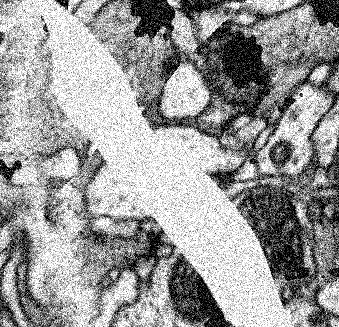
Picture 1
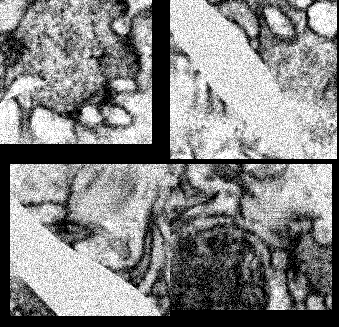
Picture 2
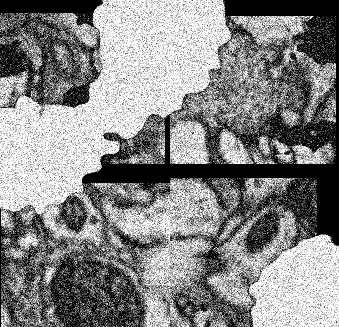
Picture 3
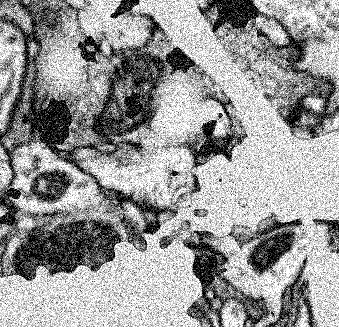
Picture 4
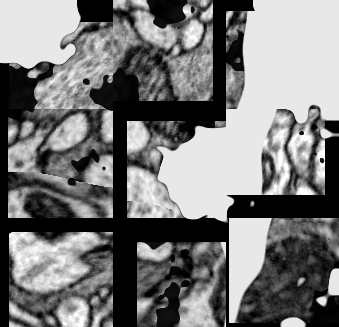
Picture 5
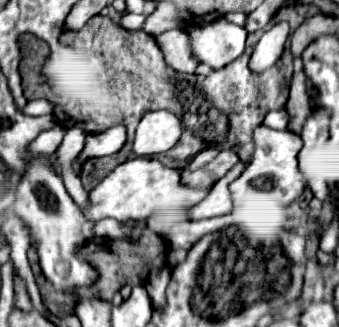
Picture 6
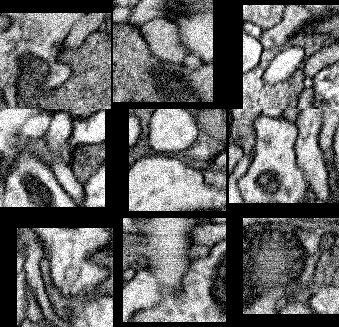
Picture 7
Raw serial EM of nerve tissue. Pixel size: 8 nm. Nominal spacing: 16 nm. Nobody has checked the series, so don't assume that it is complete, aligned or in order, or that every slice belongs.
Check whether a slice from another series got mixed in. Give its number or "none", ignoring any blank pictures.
none

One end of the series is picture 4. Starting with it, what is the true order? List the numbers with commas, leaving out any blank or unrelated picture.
4, 5, 3, 2, 1, 7, 6

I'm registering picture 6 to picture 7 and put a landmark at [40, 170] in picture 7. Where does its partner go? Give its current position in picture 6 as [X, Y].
[50, 180]

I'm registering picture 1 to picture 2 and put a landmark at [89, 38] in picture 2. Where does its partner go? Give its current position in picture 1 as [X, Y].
[46, 98]

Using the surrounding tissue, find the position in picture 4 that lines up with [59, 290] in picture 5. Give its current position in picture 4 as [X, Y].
[244, 293]

